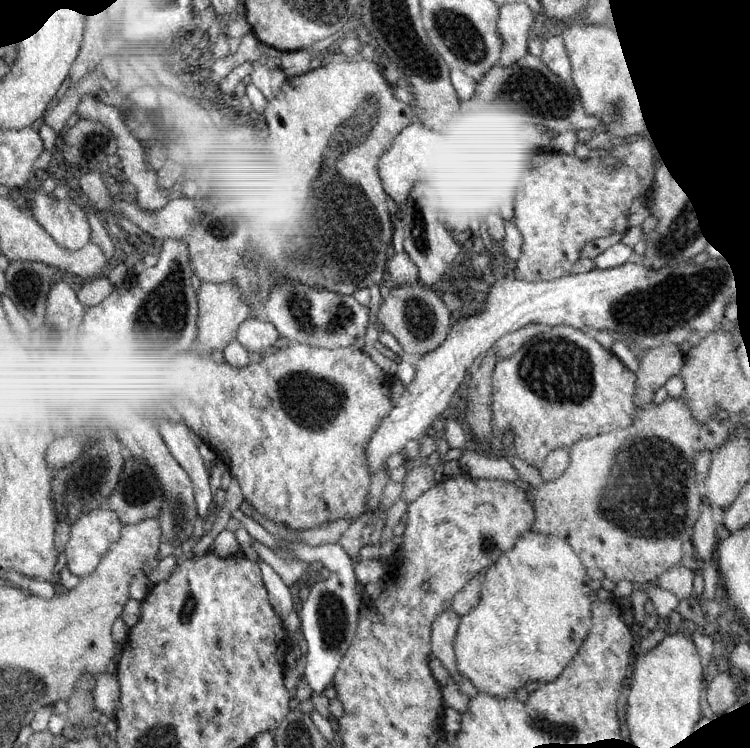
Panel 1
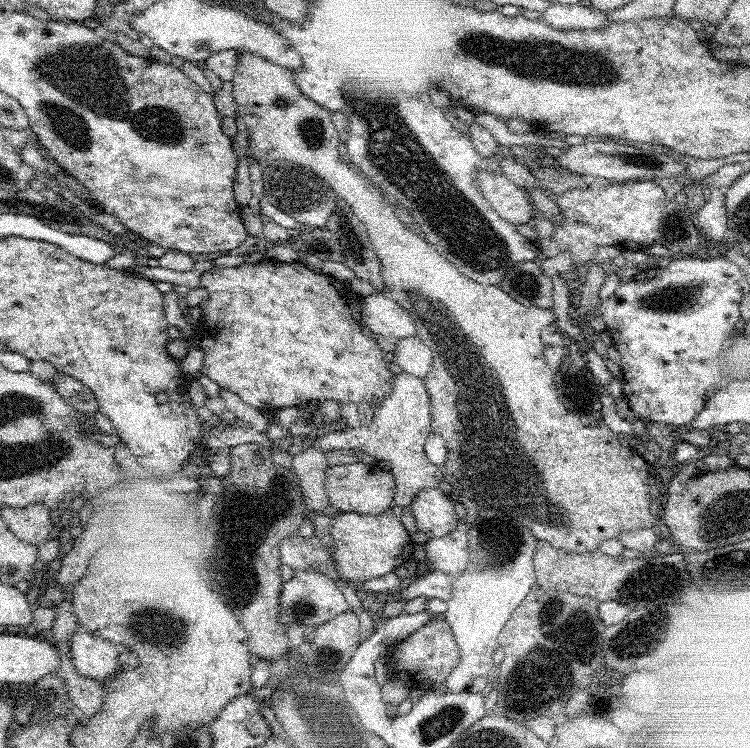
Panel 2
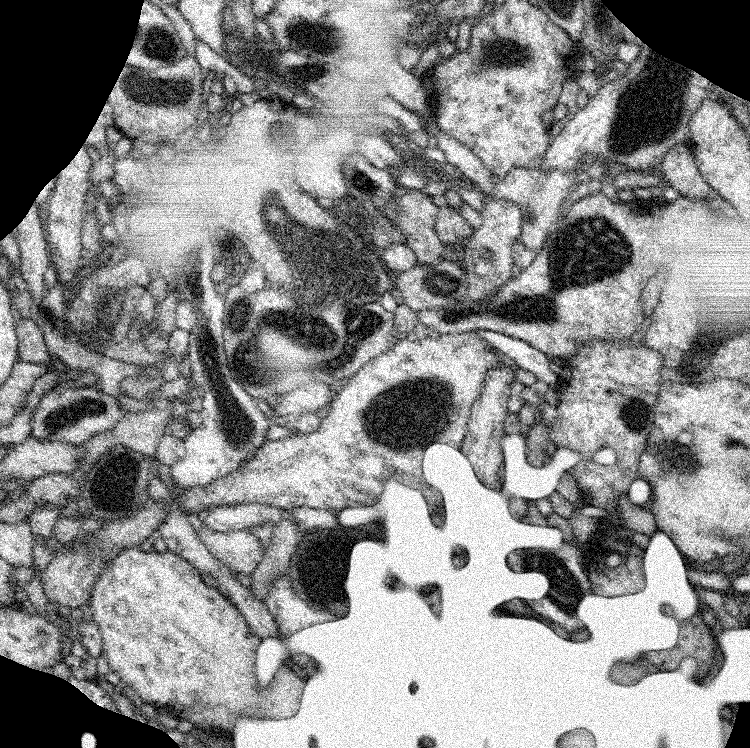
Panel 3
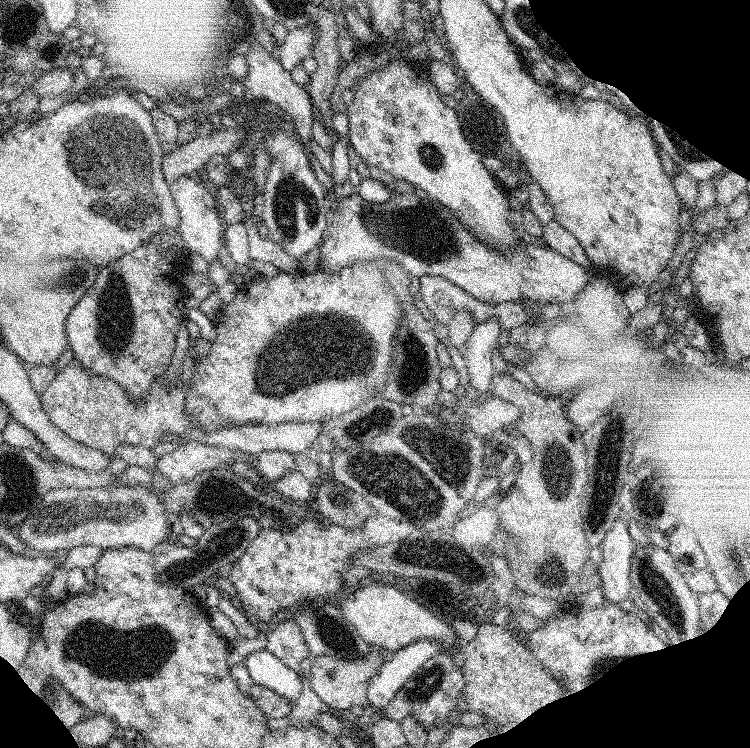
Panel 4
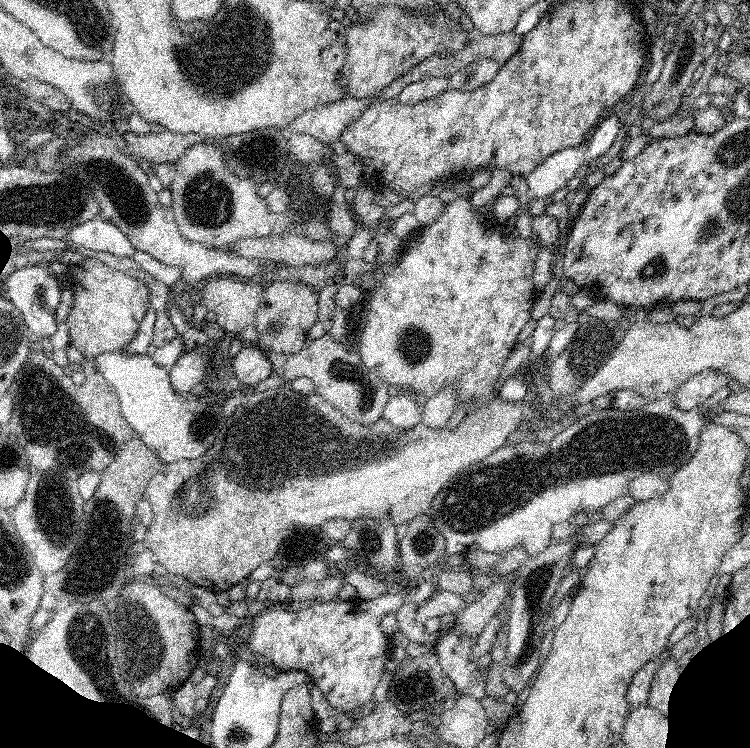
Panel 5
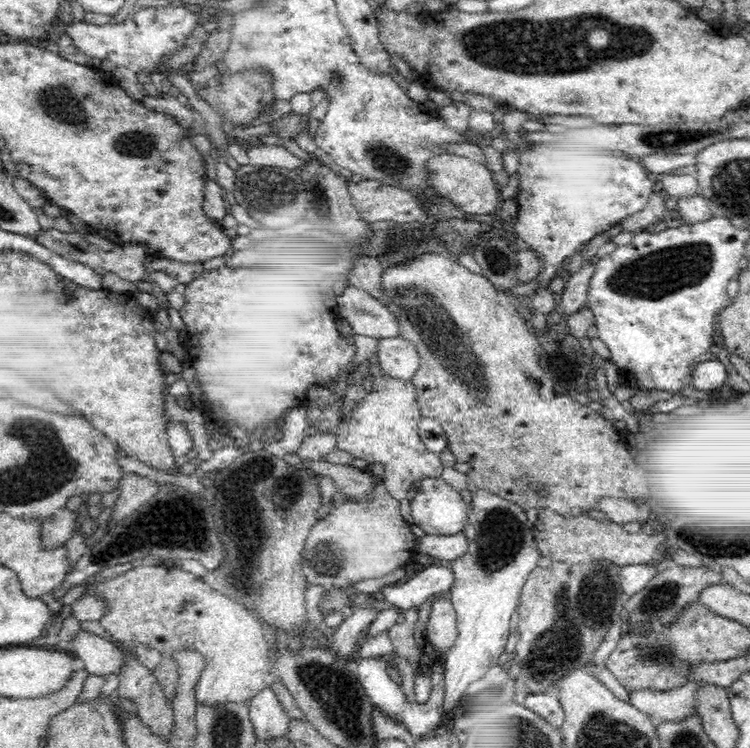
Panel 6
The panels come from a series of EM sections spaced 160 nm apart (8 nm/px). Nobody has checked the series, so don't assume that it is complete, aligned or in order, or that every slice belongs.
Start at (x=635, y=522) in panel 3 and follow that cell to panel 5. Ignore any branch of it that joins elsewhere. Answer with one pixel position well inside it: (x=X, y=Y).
(x=476, y=74)

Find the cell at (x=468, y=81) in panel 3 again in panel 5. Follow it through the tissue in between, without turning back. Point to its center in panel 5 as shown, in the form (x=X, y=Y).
(x=107, y=306)

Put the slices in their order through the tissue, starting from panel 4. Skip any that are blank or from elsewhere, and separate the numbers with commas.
4, 3, 1, 5, 2, 6

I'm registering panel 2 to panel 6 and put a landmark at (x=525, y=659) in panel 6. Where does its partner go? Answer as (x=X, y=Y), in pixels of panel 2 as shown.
(x=501, y=674)

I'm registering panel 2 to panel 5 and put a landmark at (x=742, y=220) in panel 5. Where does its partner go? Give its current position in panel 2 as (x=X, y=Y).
(x=139, y=91)

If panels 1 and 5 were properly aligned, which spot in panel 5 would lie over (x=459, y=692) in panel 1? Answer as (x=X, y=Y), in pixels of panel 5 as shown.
(x=508, y=37)

